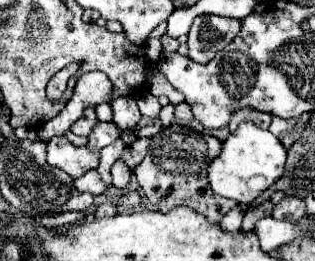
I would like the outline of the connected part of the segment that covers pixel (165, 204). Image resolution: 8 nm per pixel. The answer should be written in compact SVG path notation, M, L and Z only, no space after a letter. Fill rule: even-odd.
M169 128L161 130L157 136L151 136L147 156L139 166L133 168L133 174L149 198L149 202L159 212L169 212L177 206L191 206L191 210L197 210L203 214L209 222L221 222L221 218L237 206L237 202L231 202L229 198L217 196L211 186L207 186L207 166L209 162L219 156L221 140L217 140L211 134L197 134L197 132L173 132ZM185 142L191 142L191 146L185 146Z

